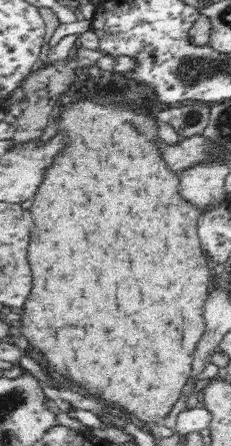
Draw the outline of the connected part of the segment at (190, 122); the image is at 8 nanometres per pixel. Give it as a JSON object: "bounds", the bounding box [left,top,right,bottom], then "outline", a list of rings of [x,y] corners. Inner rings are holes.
{"bounds":[156,101,210,136],"outline":[[[197,101],[173,105],[157,112],[156,119],[168,122],[178,136],[202,133],[210,120],[210,105]]]}

